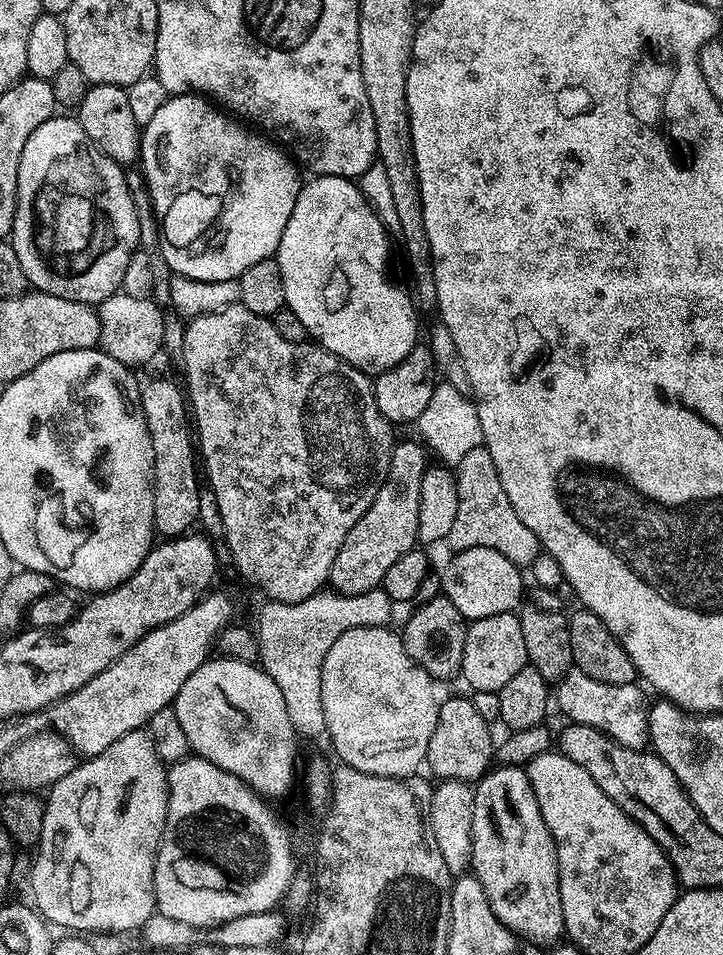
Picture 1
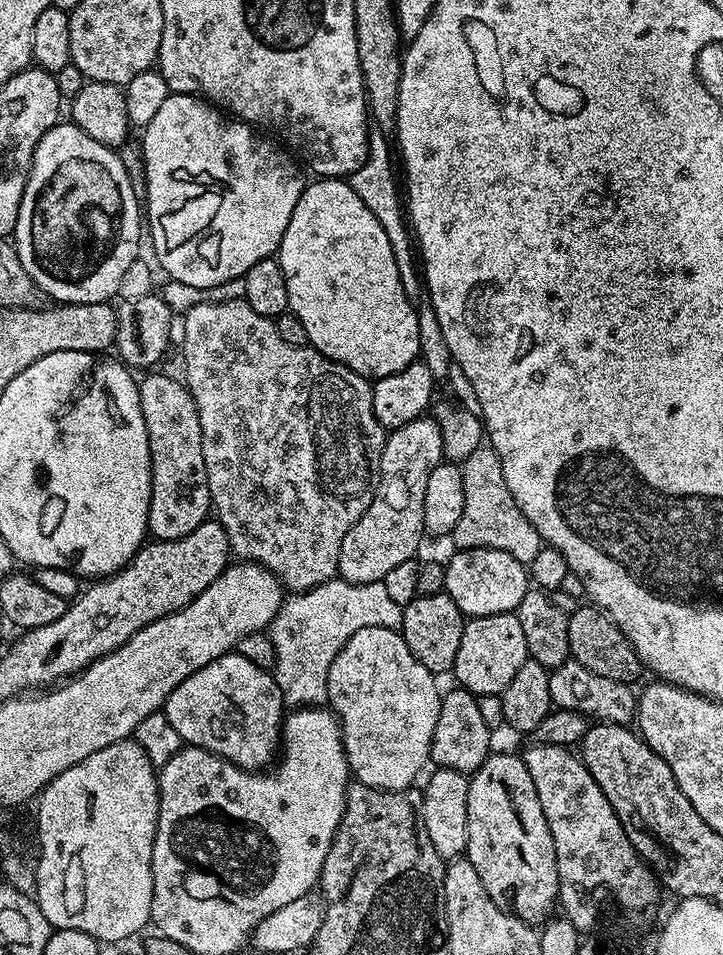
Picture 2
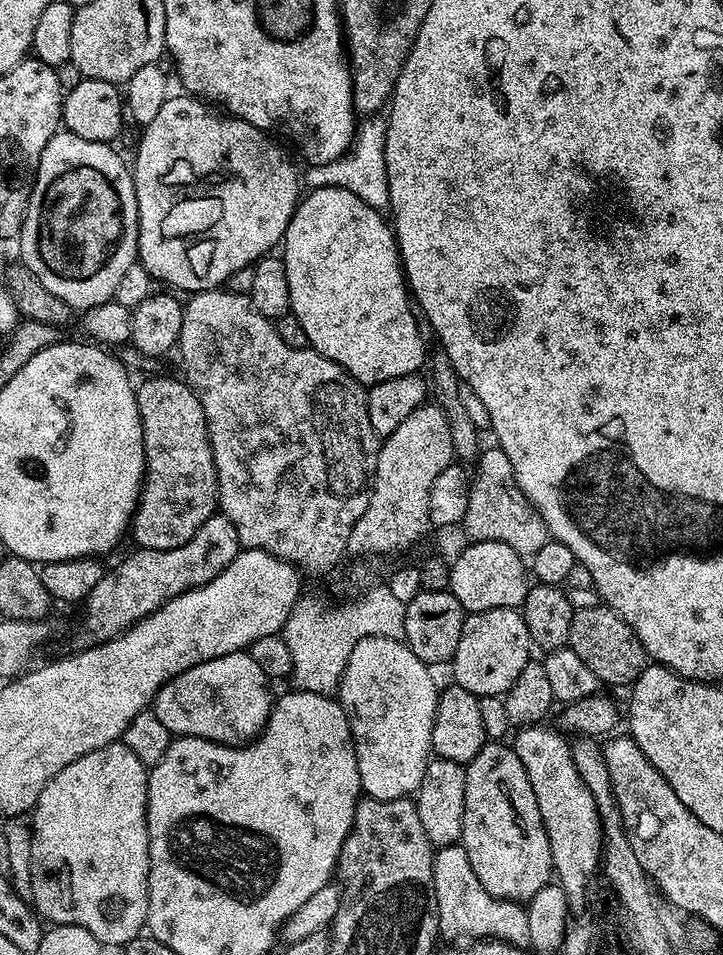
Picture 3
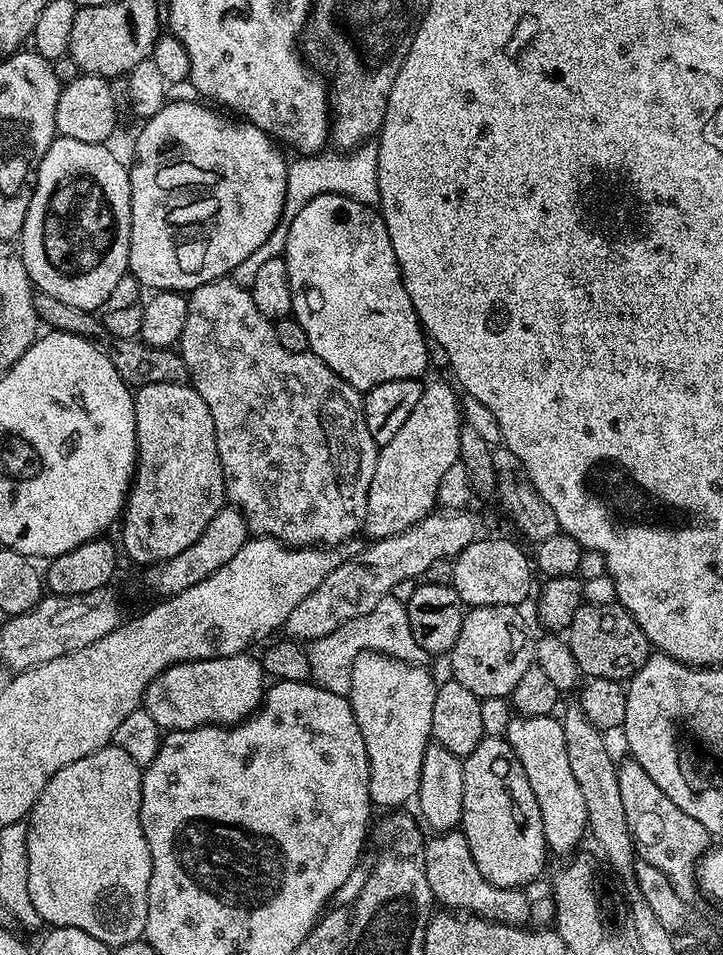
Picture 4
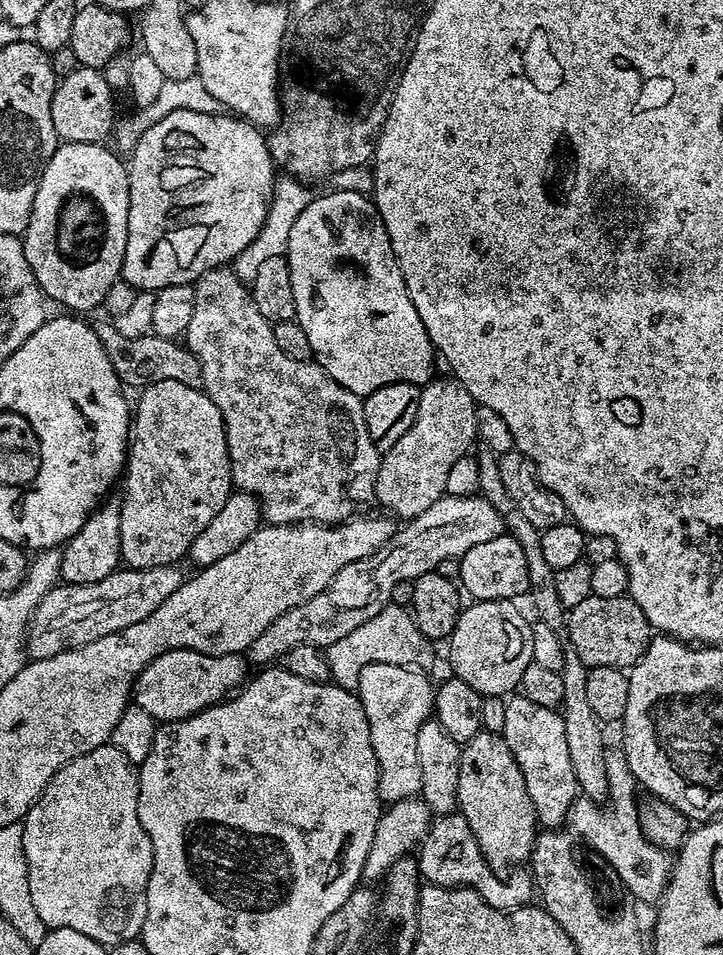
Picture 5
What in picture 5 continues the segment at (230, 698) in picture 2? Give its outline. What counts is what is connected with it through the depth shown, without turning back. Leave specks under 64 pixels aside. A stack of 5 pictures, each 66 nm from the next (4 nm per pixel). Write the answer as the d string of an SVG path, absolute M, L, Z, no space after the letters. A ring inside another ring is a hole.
M189 648L170 650L155 656L138 674L134 685L134 702L157 722L185 720L187 716L198 714L235 693L245 683L248 671L250 665L247 659L235 652L211 656Z

